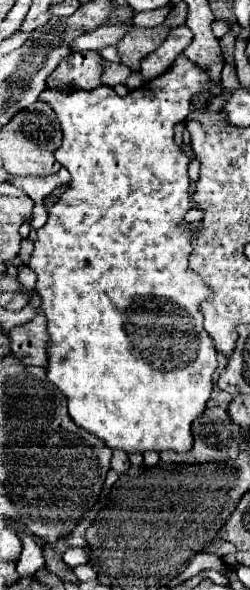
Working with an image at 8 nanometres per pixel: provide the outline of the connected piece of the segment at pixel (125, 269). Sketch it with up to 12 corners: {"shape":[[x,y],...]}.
{"shape":[[222,80],[44,90],[72,182],[30,268],[48,380],[192,450],[218,352],[174,126]]}

